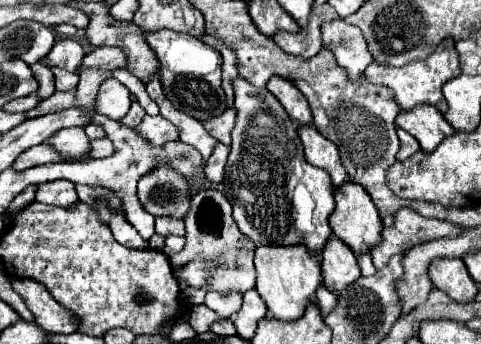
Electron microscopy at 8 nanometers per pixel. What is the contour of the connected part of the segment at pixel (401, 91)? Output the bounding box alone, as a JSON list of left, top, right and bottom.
[366,41,460,111]

